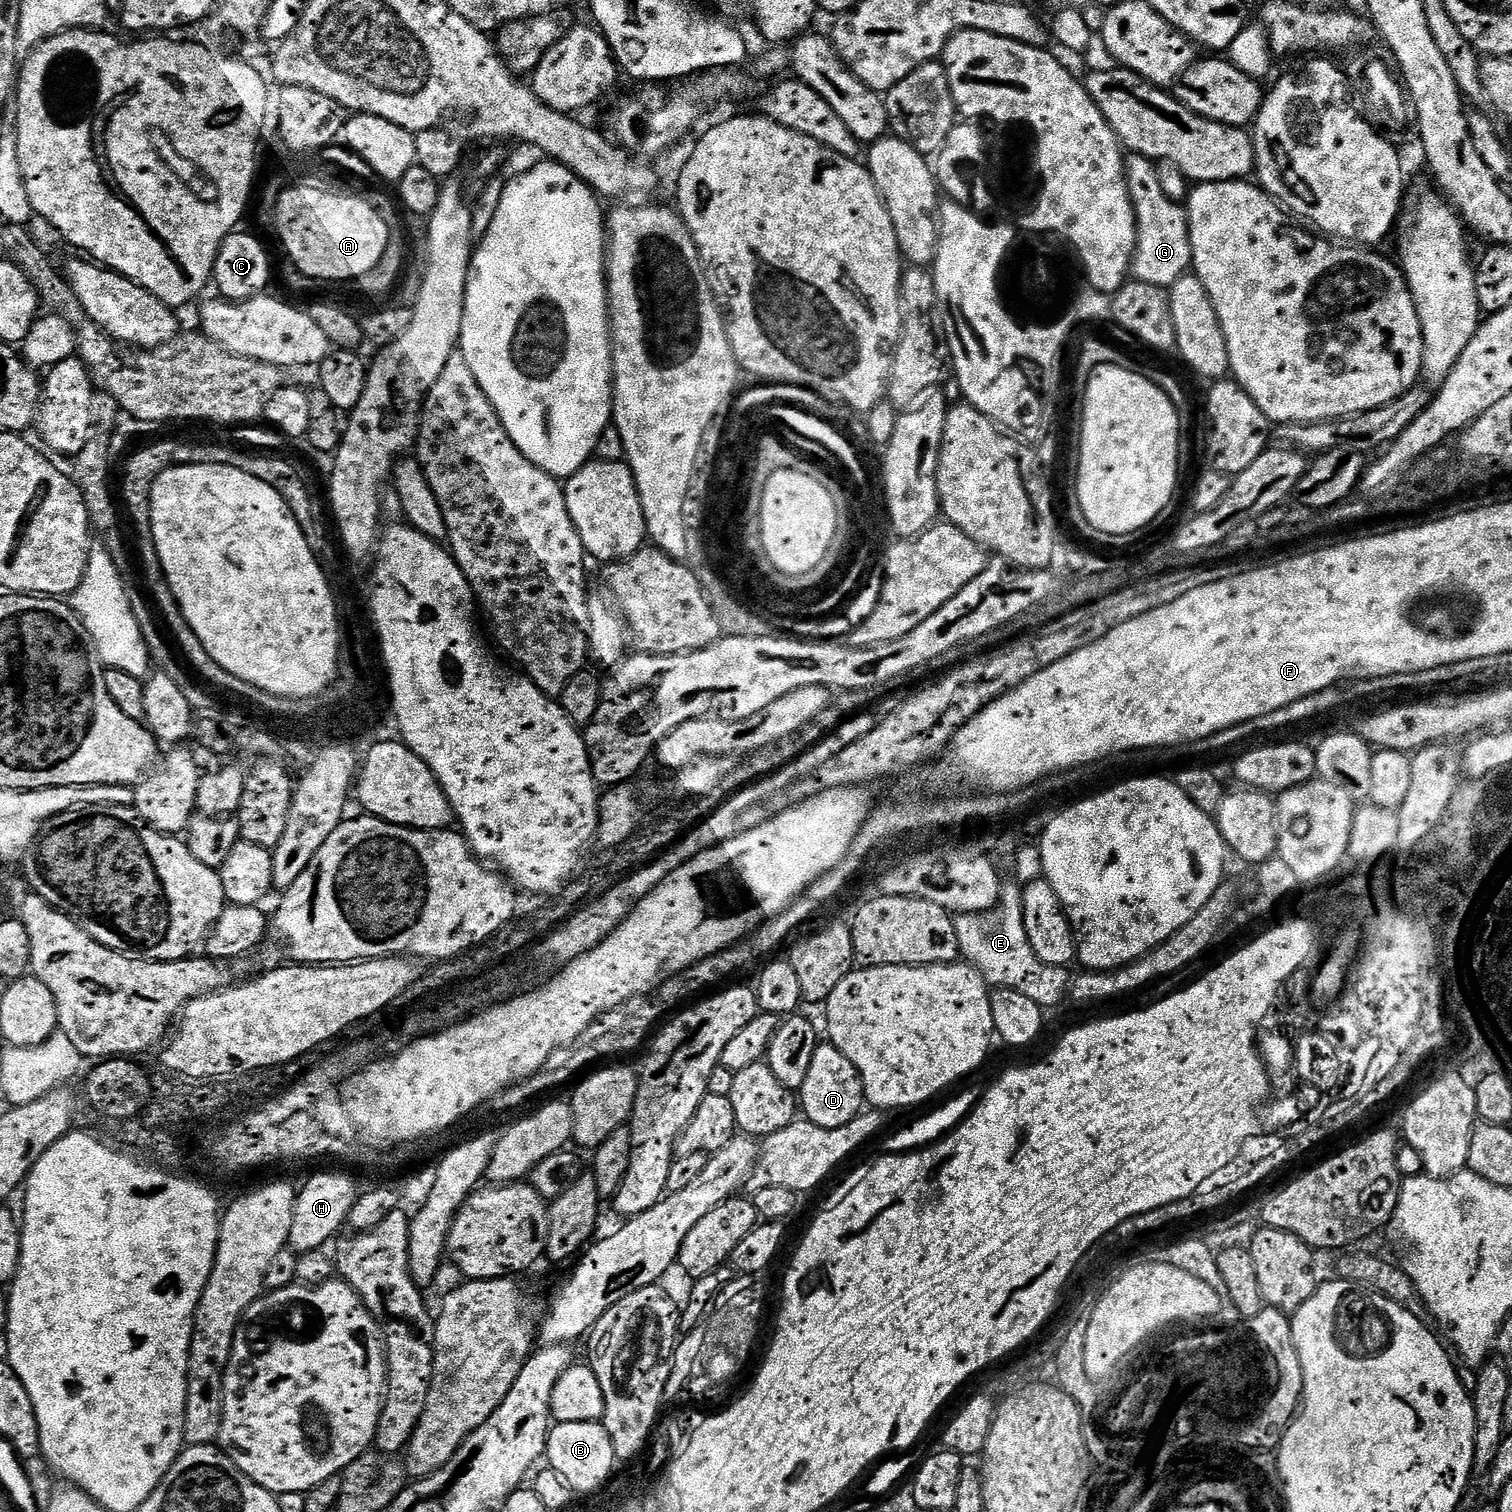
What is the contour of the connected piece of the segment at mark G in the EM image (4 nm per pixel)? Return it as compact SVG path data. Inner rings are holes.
M1125 155L1124 177L1128 179L1128 193L1136 211L1136 252L1132 256L1131 275L1150 286L1167 290L1192 268L1187 211L1166 198L1166 190L1162 190L1162 182L1158 182L1156 164L1146 157Z

